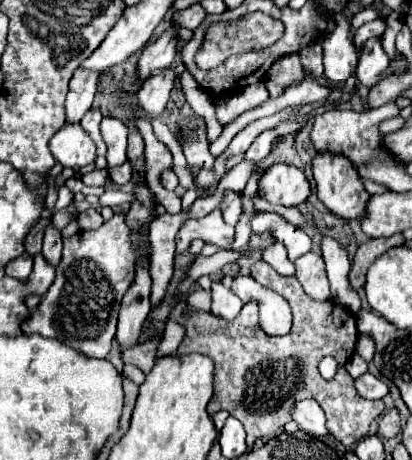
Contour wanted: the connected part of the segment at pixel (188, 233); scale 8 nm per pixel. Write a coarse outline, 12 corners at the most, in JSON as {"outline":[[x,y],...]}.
{"outline":[[221,210],[189,220],[175,238],[177,254],[195,238],[226,249],[235,228]]}

